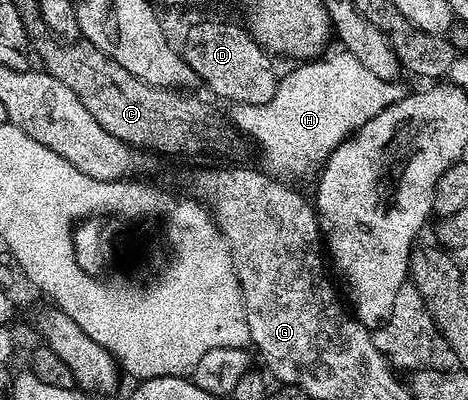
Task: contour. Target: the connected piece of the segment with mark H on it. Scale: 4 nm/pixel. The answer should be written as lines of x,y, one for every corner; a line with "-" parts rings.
347,51
320,57
297,64
292,71
279,78
271,100
259,105
235,104
232,108
233,126
241,133
248,133
259,145
262,153
261,168
274,178
298,177
317,168
327,157
351,135
363,127
372,117
389,105
400,101
408,93
397,80
378,77
369,72
356,57

